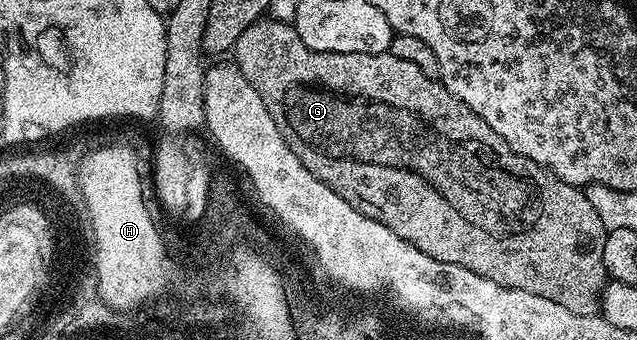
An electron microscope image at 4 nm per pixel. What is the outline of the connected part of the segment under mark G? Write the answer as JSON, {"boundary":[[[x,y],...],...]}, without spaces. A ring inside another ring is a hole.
{"boundary":[[[263,16],[250,27],[245,28],[239,39],[236,40],[232,49],[233,61],[238,67],[248,84],[256,88],[260,100],[264,100],[267,112],[276,120],[276,128],[280,128],[280,136],[294,146],[296,156],[316,180],[328,184],[356,212],[360,212],[365,218],[376,220],[384,224],[384,228],[390,228],[400,236],[400,240],[408,240],[420,252],[432,256],[441,262],[456,264],[476,272],[476,276],[484,276],[504,288],[512,288],[520,292],[532,292],[536,296],[544,296],[544,300],[552,300],[552,304],[560,304],[568,308],[568,312],[577,314],[598,314],[600,310],[600,291],[606,285],[606,269],[604,268],[604,240],[606,239],[606,228],[599,213],[592,208],[585,189],[568,184],[554,175],[553,170],[528,160],[528,156],[520,156],[500,137],[468,104],[456,100],[452,92],[443,86],[437,78],[424,76],[416,64],[408,60],[400,60],[400,56],[389,56],[386,54],[361,54],[360,52],[316,52],[309,50],[300,40],[300,36],[294,31],[289,22],[278,22],[273,16]]]}

